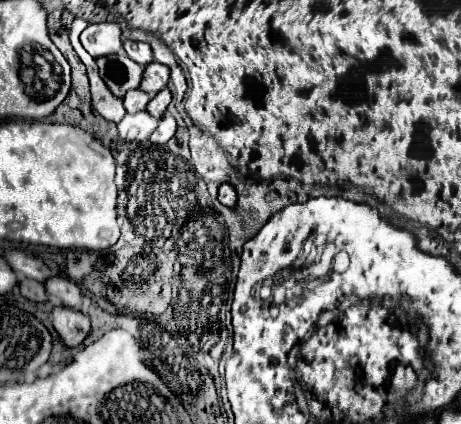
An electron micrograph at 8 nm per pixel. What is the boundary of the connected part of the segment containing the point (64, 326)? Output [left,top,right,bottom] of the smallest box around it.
[52,306,90,346]

